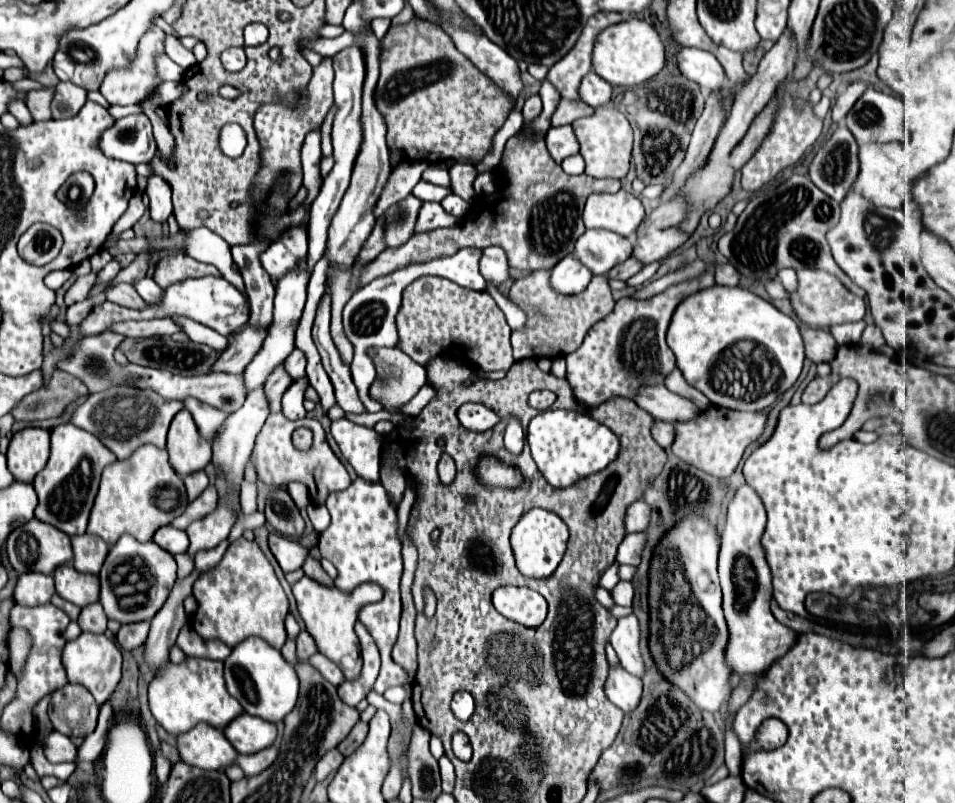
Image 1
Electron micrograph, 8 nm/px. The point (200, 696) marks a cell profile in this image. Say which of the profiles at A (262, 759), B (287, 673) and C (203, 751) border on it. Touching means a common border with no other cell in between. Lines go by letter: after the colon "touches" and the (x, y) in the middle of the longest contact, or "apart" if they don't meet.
A: apart
B: touches (227, 688)
C: touches (198, 724)

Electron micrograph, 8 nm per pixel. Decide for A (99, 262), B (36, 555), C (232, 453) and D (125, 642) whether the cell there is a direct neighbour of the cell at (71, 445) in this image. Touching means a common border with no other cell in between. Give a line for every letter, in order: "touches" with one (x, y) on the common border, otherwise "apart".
A: apart
B: touches (52, 525)
C: apart
D: apart

